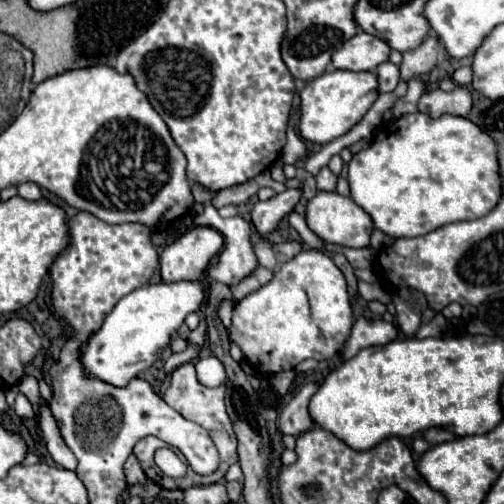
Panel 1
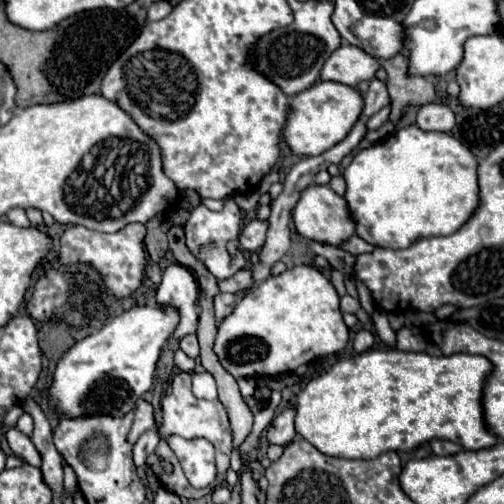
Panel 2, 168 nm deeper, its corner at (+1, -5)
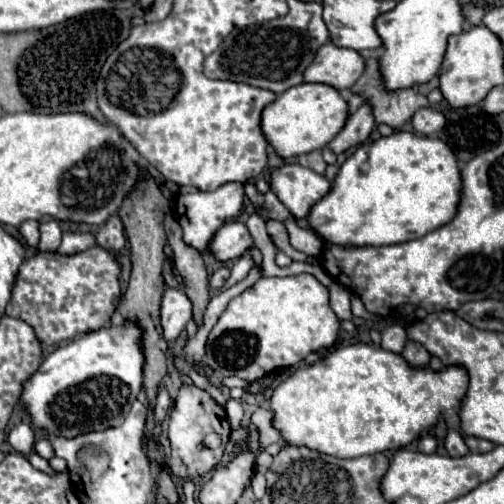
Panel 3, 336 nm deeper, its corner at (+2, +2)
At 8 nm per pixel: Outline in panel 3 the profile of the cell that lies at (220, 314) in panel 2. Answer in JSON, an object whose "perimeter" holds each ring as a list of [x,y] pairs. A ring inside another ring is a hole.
{"perimeter":[[[246,251],[246,253],[244,253],[240,259],[236,259],[236,263],[232,265],[232,275],[230,275],[230,279],[226,281],[226,285],[224,285],[222,289],[228,289],[228,287],[236,285],[238,281],[242,281],[242,279],[250,273],[250,269],[252,269],[254,265],[256,265],[256,263],[254,263],[250,251]]]}

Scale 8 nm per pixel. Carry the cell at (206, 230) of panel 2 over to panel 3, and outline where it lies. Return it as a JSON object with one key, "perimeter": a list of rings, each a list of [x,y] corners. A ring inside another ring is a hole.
{"perimeter":[[[226,183],[208,193],[196,191],[196,193],[178,195],[178,199],[174,203],[174,215],[178,217],[178,221],[184,229],[184,241],[188,245],[192,245],[194,249],[206,253],[208,241],[212,239],[212,235],[222,227],[222,223],[226,219],[230,219],[232,215],[238,215],[242,211],[242,205],[244,205],[244,185],[242,183]]]}

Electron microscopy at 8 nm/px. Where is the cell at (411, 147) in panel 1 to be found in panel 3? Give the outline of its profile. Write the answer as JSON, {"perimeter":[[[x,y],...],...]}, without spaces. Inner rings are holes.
{"perimeter":[[[398,131],[390,137],[380,137],[374,143],[360,145],[344,163],[332,181],[332,189],[308,213],[310,231],[334,245],[394,245],[422,237],[430,229],[438,229],[454,217],[460,197],[458,161],[452,149],[440,139],[416,137],[414,133]]]}

